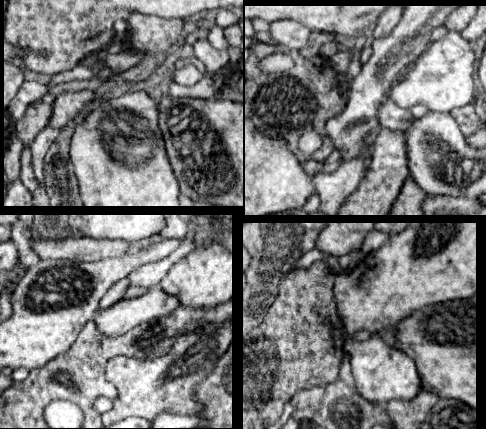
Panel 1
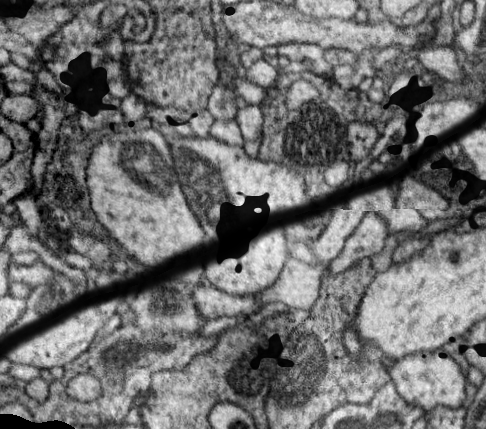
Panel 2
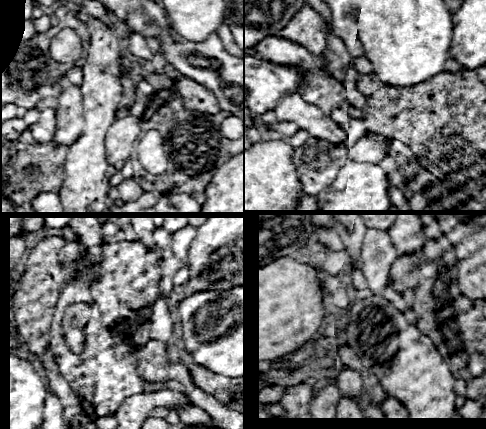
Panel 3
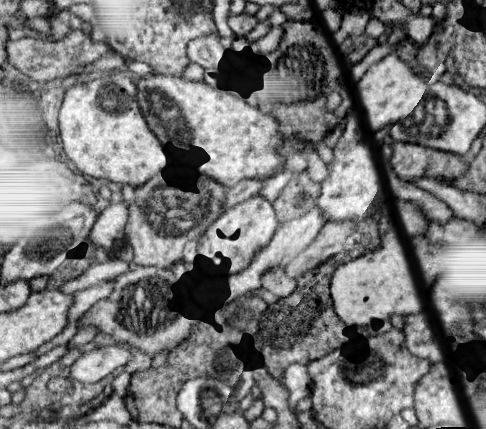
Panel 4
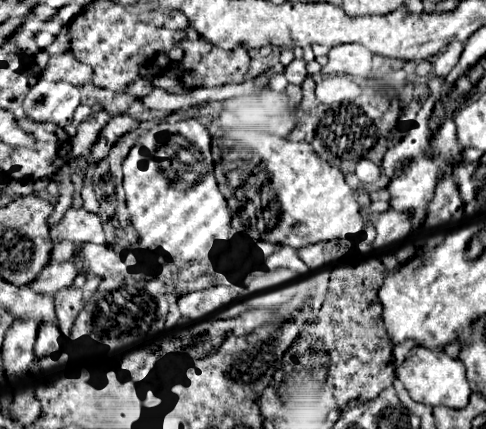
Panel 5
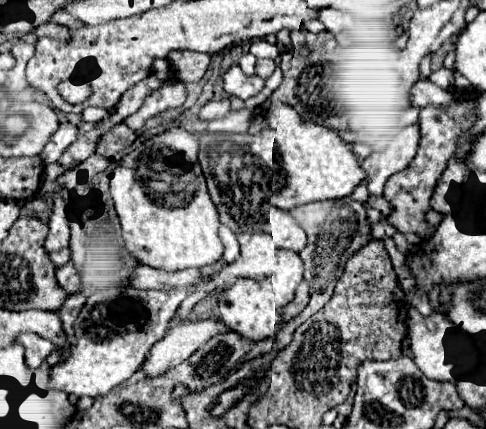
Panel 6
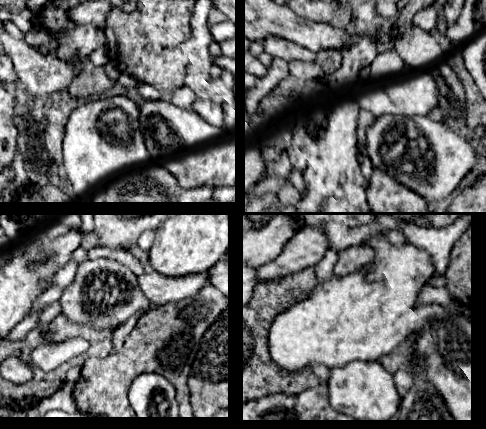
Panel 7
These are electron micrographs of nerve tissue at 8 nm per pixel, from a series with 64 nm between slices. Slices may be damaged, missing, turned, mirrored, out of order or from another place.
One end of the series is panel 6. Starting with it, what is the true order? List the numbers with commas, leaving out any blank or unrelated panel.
6, 1, 5, 3, 2, 7, 4

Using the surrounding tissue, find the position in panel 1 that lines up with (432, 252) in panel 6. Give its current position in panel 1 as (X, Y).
(373, 275)

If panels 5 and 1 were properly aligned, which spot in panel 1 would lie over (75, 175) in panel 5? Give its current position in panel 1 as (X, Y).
(22, 153)

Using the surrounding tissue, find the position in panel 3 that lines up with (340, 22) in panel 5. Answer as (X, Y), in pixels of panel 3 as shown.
(88, 145)

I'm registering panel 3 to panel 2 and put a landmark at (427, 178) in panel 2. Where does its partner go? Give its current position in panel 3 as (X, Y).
(281, 17)

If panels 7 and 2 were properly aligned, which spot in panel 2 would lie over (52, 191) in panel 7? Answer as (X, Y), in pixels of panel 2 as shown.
(73, 211)

